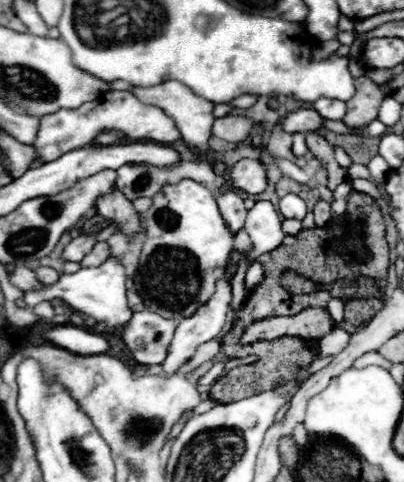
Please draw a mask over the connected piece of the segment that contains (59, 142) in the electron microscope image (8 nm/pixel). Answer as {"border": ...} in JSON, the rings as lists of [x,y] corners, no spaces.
{"border":[[[108,91],[104,97],[100,97],[100,101],[92,101],[80,109],[58,109],[56,113],[44,115],[40,119],[40,131],[34,147],[42,161],[54,161],[72,149],[92,143],[94,137],[104,129],[122,131],[128,141],[154,141],[162,145],[172,145],[182,137],[174,119],[168,117],[160,107],[142,103],[130,91]]]}

